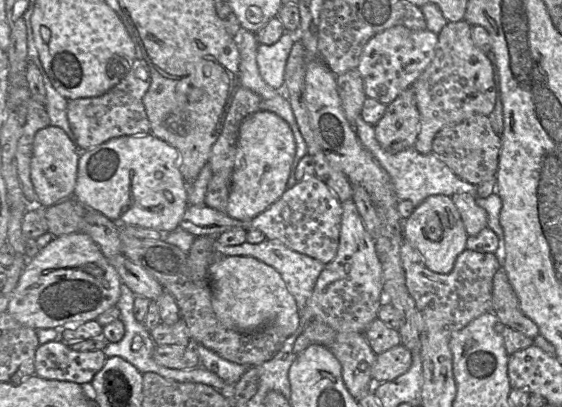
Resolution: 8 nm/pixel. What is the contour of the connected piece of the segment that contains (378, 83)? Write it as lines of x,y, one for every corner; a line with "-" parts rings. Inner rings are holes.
402,25
373,36
364,46
356,69
363,78
366,96
385,105
393,102
432,62
437,42
438,34
428,29
413,30

